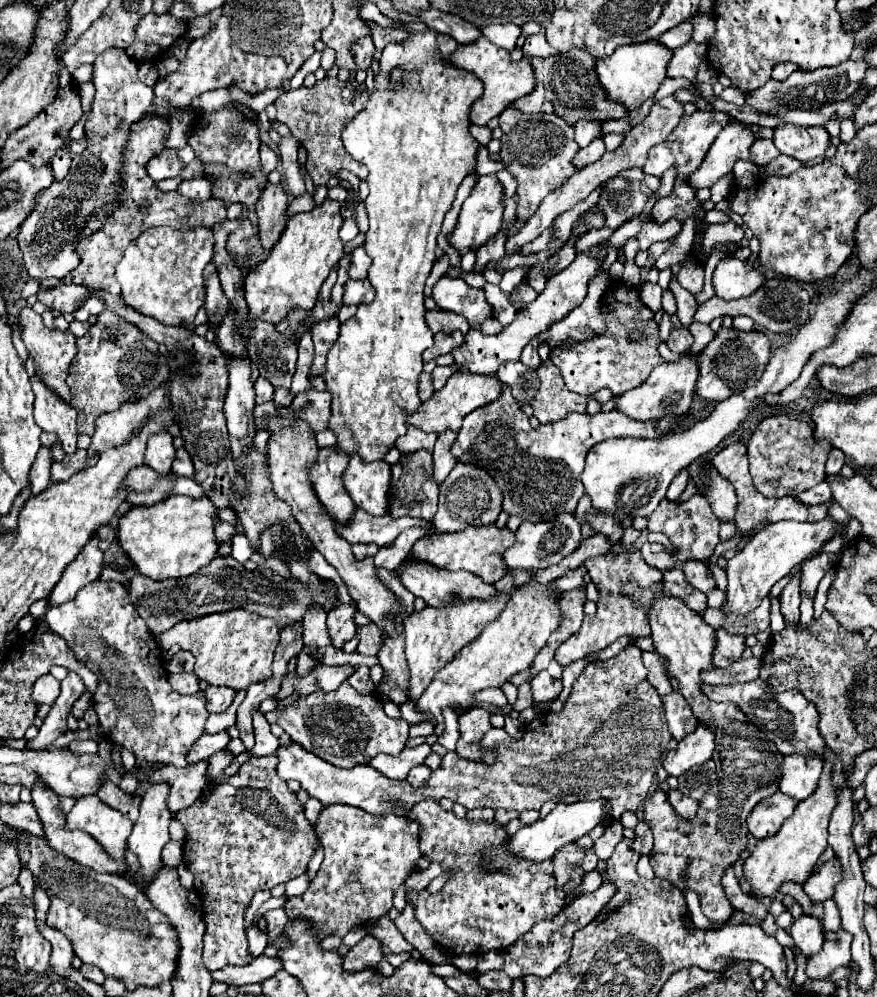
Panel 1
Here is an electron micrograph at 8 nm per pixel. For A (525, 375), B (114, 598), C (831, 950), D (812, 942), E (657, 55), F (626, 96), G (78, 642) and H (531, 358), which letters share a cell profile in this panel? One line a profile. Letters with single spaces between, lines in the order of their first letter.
A
B G
C
D
E F
H

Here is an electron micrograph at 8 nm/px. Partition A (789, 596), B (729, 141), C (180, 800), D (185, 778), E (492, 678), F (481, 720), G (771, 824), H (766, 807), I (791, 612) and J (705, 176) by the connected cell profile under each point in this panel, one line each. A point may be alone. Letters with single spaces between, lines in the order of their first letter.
A I
B J
C D
E
F
G H

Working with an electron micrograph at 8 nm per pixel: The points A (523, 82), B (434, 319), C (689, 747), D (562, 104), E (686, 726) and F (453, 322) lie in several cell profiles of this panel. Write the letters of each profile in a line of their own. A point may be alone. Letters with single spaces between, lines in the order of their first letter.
A
B F
C
D
E

